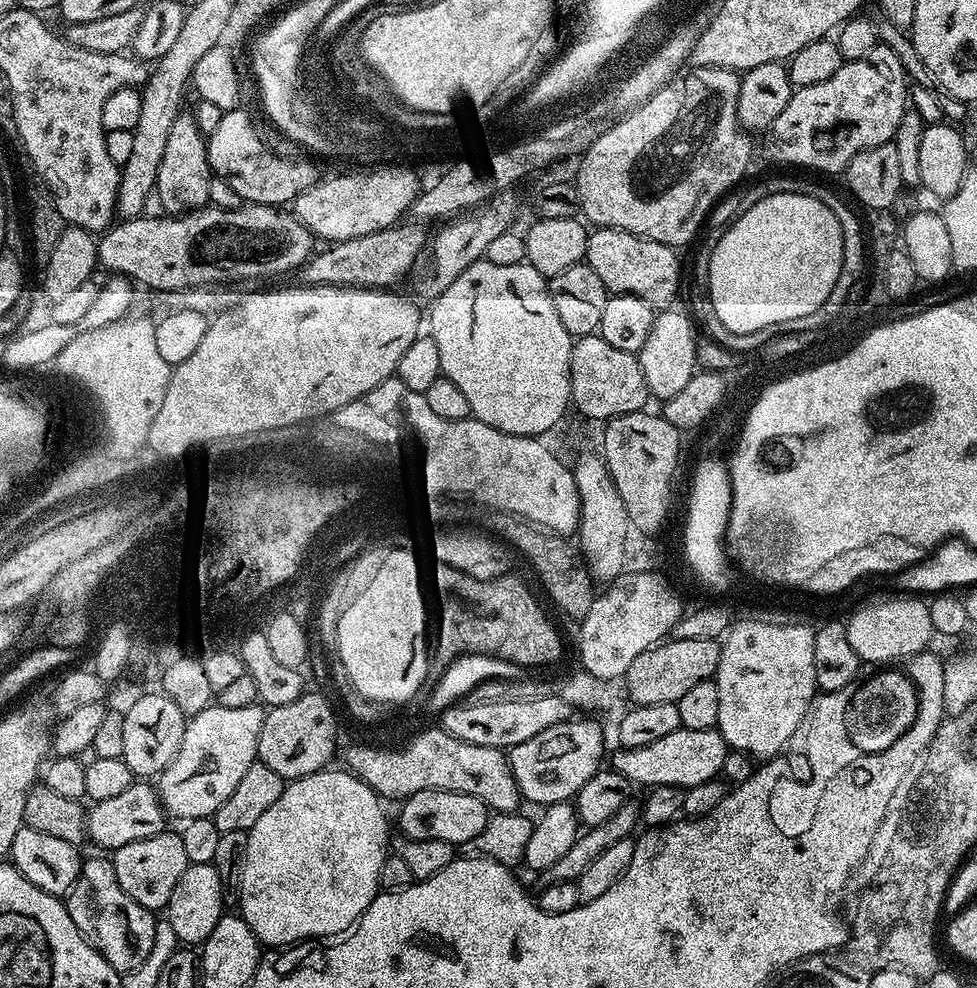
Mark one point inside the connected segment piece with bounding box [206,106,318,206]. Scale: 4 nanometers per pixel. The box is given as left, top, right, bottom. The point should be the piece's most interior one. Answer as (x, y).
(236, 154)

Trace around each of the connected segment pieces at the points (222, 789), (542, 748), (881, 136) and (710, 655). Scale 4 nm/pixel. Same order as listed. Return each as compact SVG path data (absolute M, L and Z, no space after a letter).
M259 703L238 710L213 706L185 723L182 746L158 777L160 802L169 817L177 816L180 822L211 818L218 806L230 798L242 774L257 763L256 747L264 714Z
M569 718L542 730L542 734L534 734L526 742L518 742L513 748L507 749L508 765L514 774L514 782L518 782L518 790L525 801L539 806L563 804L571 801L586 782L596 772L600 771L604 756L604 732L592 720L576 720Z
M881 42L874 50L870 50L870 54L866 54L866 58L845 60L831 78L826 78L826 82L795 89L790 102L786 102L786 110L782 110L782 114L774 118L772 127L767 129L768 141L764 144L764 152L776 164L797 164L800 168L813 168L816 172L840 174L848 167L854 154L887 144L895 137L898 122L902 122L909 104L909 77L902 62L898 62L898 54Z
M686 638L685 640L665 639L650 650L638 654L630 662L624 673L623 683L628 683L628 696L633 705L653 704L654 702L676 703L698 682L713 679L720 661L720 644L706 638Z

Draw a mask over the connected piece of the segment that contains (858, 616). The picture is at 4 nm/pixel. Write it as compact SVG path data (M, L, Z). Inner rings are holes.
M897 594L893 600L880 600L860 608L846 623L850 634L850 646L865 665L892 666L895 660L907 662L929 647L934 640L930 610L923 599L912 594ZM921 600L921 601L920 601Z

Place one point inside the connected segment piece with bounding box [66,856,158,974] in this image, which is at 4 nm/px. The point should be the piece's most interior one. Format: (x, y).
(122, 931)

